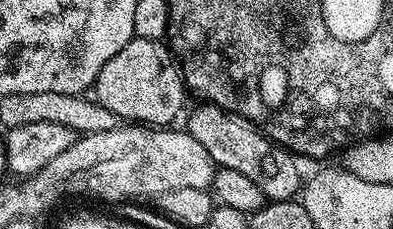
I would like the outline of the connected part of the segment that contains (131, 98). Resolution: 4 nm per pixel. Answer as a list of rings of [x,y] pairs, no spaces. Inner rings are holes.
[[[132,38],[104,69],[92,88],[96,101],[104,109],[112,109],[119,120],[134,125],[149,125],[165,128],[178,114],[183,114],[188,90],[182,80],[178,60],[165,42]],[[182,111],[182,112],[181,112]]]

